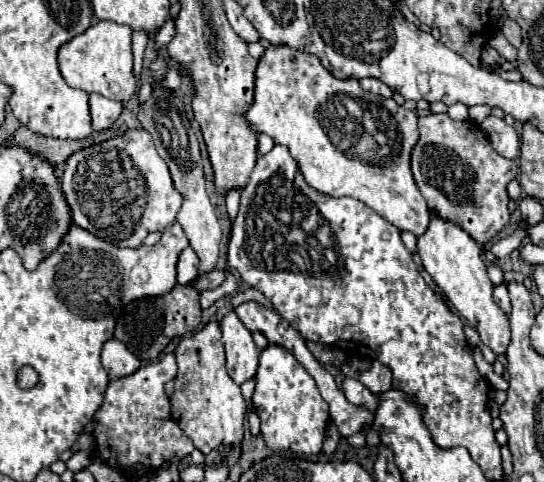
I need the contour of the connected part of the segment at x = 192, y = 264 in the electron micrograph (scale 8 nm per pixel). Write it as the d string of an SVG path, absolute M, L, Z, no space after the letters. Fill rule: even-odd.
M186 247L178 259L178 283L190 285L198 277L198 255L192 247Z

